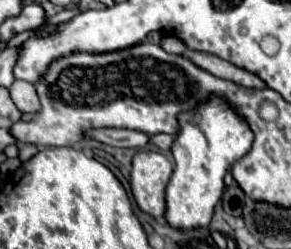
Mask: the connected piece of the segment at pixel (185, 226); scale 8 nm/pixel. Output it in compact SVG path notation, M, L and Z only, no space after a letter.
M210 98L200 108L180 114L180 134L174 140L172 156L176 168L166 186L166 222L180 226L180 230L192 230L192 226L208 226L214 216L214 208L222 198L224 174L230 164L242 158L252 146L252 132L246 122L220 98Z

